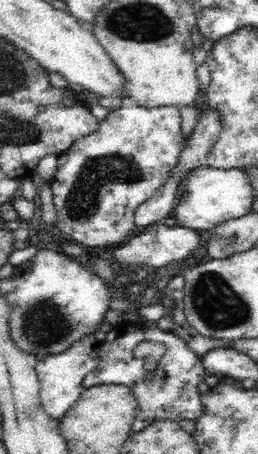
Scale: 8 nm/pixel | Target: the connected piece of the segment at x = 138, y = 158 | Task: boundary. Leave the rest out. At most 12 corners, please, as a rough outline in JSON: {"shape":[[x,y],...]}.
{"shape":[[127,103],[59,156],[56,227],[126,242],[185,144],[180,108]]}

